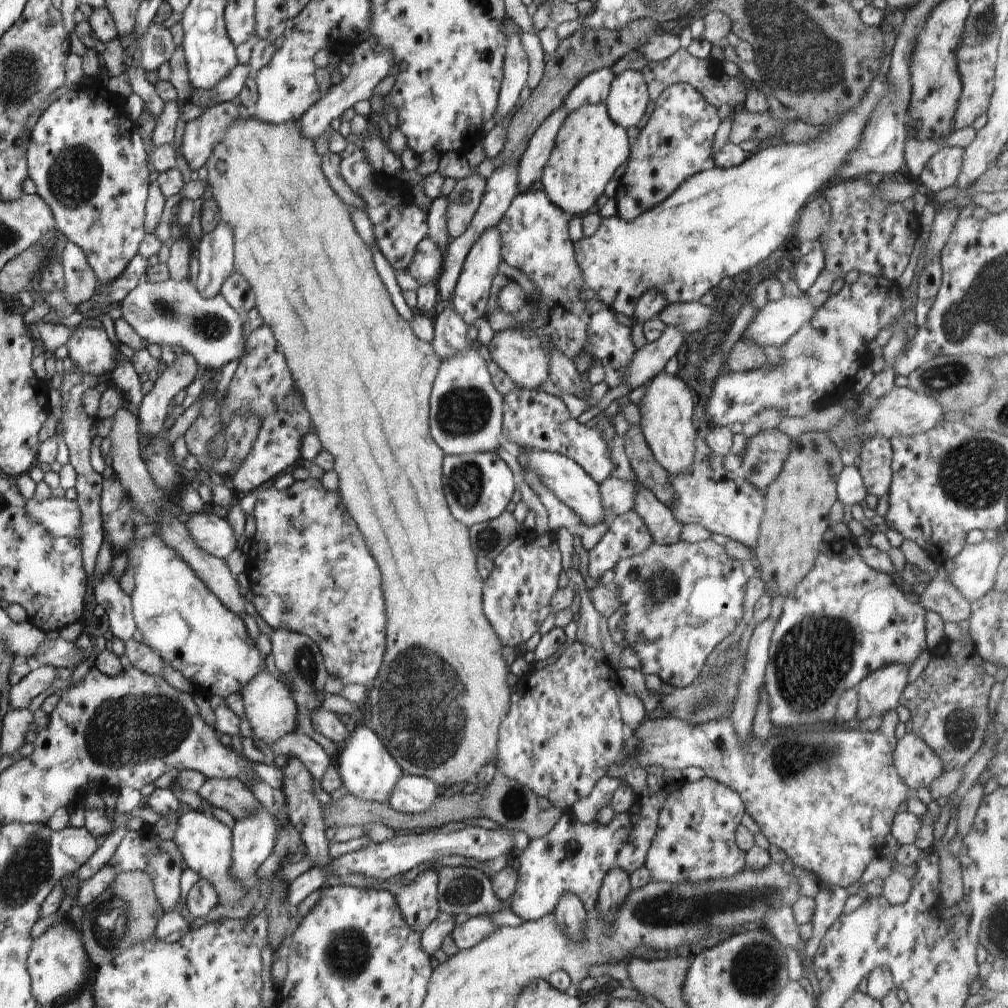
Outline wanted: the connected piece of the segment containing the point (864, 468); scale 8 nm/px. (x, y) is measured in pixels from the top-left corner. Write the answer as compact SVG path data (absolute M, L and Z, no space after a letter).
M872 437L861 444L859 452L861 474L867 494L878 498L889 493L892 480L893 450L890 441L884 437Z

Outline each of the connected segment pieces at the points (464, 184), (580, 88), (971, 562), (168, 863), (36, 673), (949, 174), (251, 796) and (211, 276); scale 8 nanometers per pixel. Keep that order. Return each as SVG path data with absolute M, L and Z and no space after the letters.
M476 173L455 182L454 188L447 196L446 218L450 240L466 232L480 206L486 183L486 179Z
M606 67L587 74L571 88L560 107L571 113L582 105L604 103L615 76L611 68Z
M996 538L995 541L984 539L981 543L966 544L953 558L949 581L969 603L992 590L999 562L1005 554L1001 542Z
M128 830L121 843L116 847L109 864L116 874L122 871L146 871L151 876L160 906L163 906L164 912L168 913L178 910L181 895L179 882L182 874L182 861L183 858L173 840L161 839L154 830L148 836L142 835L140 830Z
M41 665L31 670L23 679L13 686L11 700L15 709L28 709L30 702L44 692L53 683L56 669L48 665Z
M942 147L922 169L917 180L920 189L930 194L948 186L955 186L964 151L960 147Z
M237 778L206 779L197 793L210 806L232 814L235 820L251 817L261 806L255 794Z
M218 223L211 232L204 233L198 244L199 270L194 282L194 288L205 298L214 298L222 288L224 281L234 272L234 239L233 230L229 224Z

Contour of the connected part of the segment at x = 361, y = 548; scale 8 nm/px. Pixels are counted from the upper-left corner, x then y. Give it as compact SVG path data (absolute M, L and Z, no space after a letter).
M313 477L294 481L284 490L278 490L274 485L257 490L257 500L251 513L255 533L253 540L245 546L249 557L244 572L254 594L251 602L256 613L270 628L305 634L319 646L328 675L340 678L343 686L363 684L368 687L377 677L385 655L387 616L380 590L382 582L380 570L338 492L326 490L321 481Z

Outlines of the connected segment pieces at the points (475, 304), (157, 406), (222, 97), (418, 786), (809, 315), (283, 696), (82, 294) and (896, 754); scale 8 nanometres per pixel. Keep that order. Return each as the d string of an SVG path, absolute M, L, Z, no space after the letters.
M496 226L484 231L466 255L460 276L452 293L452 306L458 316L461 316L462 320L470 327L487 312L491 284L496 273L498 273L498 264L502 261L501 250L501 234Z
M190 353L178 355L173 365L159 371L159 377L152 390L143 396L136 415L139 420L139 434L144 444L162 434L168 406L173 403L174 396L180 390L187 390L195 380L194 377L201 372L196 359Z
M237 64L222 80L219 80L210 90L195 89L190 102L201 109L231 101L240 94L246 77L250 72L249 65Z
M402 775L390 791L388 804L398 812L408 812L408 814L426 812L432 807L437 809L438 798L440 798L437 790L438 786L432 779L418 775Z
M805 293L768 301L754 315L742 338L759 347L776 346L780 349L802 325L814 320L815 312Z
M265 668L260 671L242 690L243 711L250 724L253 735L271 746L285 734L299 731L297 720L297 704L292 698L291 690L286 682L272 676Z
M65 240L59 254L65 278L63 296L74 306L90 300L99 282L80 246Z
M913 732L898 740L893 752L893 765L907 788L928 788L943 773L940 757Z

